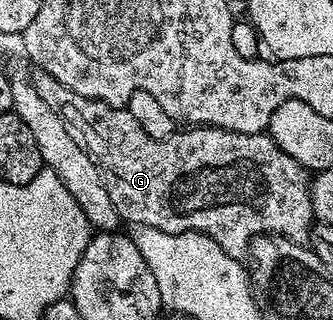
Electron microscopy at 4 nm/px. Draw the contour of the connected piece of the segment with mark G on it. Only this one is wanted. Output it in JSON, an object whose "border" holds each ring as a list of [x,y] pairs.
{"border":[[[42,70],[31,72],[38,97],[58,113],[63,122],[78,136],[84,152],[94,161],[104,179],[119,218],[128,225],[158,229],[174,235],[197,231],[213,238],[232,259],[243,260],[248,246],[259,235],[283,235],[286,239],[304,241],[314,226],[312,214],[312,185],[305,167],[289,153],[284,153],[267,133],[238,133],[221,127],[180,129],[168,140],[150,137],[144,123],[134,121],[131,110],[111,107],[97,99],[66,89],[62,81],[50,77]]]}

